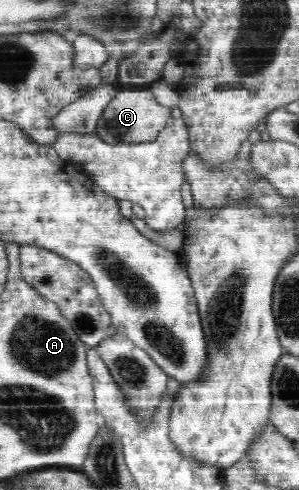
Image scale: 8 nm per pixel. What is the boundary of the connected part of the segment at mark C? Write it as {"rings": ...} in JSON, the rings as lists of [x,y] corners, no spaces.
{"rings":[[[147,89],[117,90],[108,100],[107,106],[104,106],[94,136],[111,144],[152,142],[171,118],[171,108],[159,104]]]}

